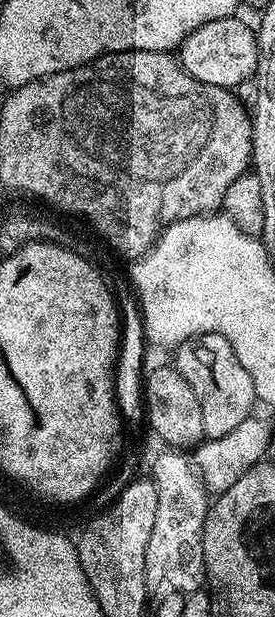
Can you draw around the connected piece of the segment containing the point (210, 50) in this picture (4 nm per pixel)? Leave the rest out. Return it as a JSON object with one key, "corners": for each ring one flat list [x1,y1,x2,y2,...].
{"corners":[[240,16,210,20,190,32,178,47,178,61,184,71,194,76,194,80,211,86,237,88,244,81,248,82,255,75,258,60,257,31,248,27]]}

